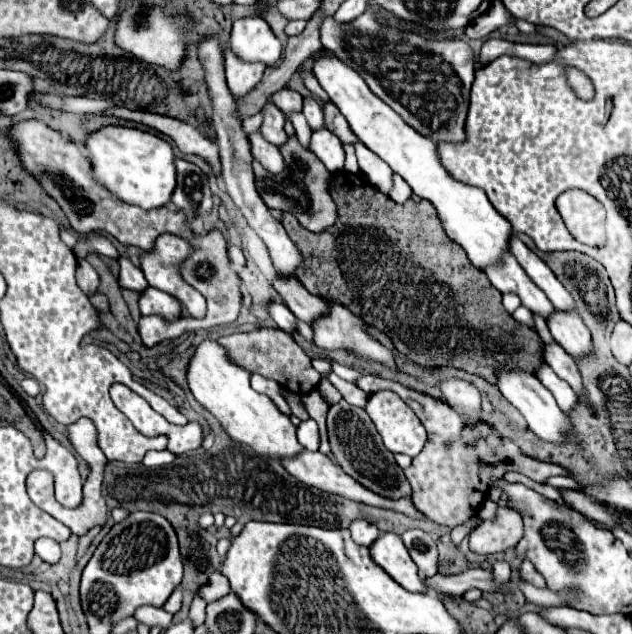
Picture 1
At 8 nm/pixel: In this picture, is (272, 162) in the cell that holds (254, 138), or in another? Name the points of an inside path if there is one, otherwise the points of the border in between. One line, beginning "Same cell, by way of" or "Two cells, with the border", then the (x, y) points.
Same cell, by way of (264, 149)

